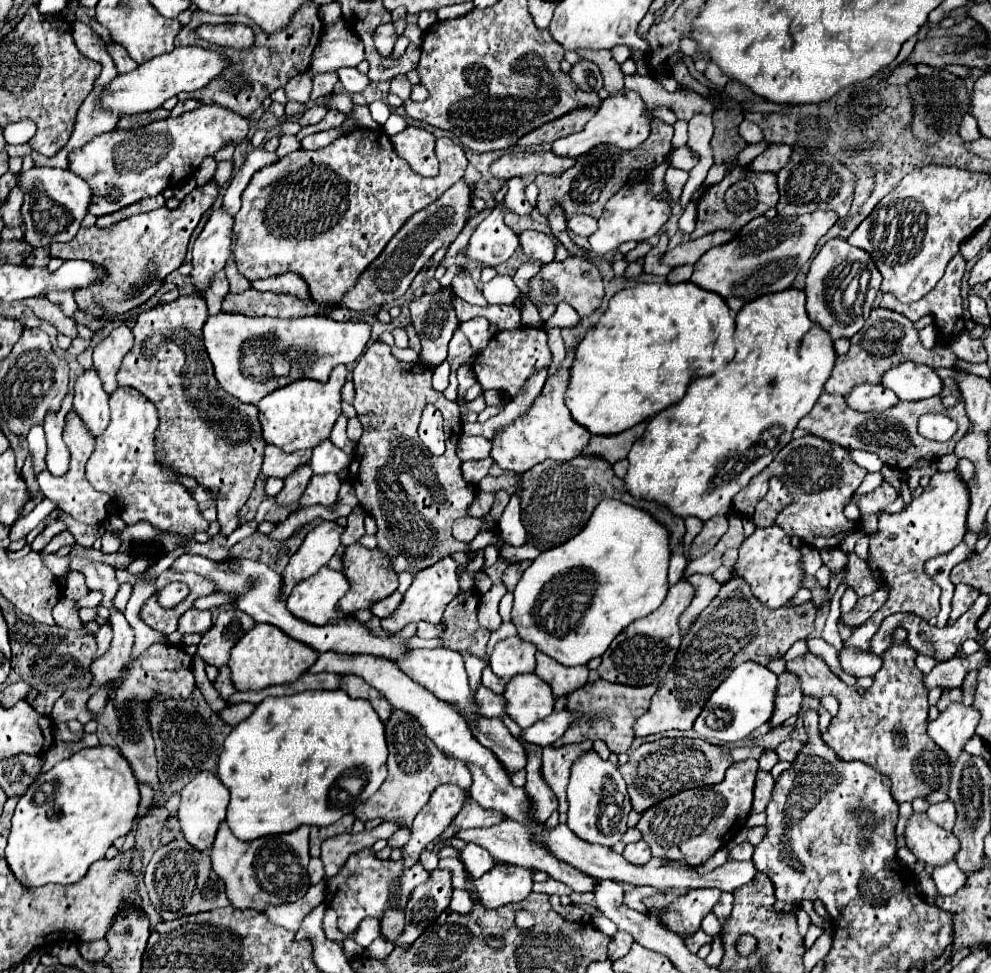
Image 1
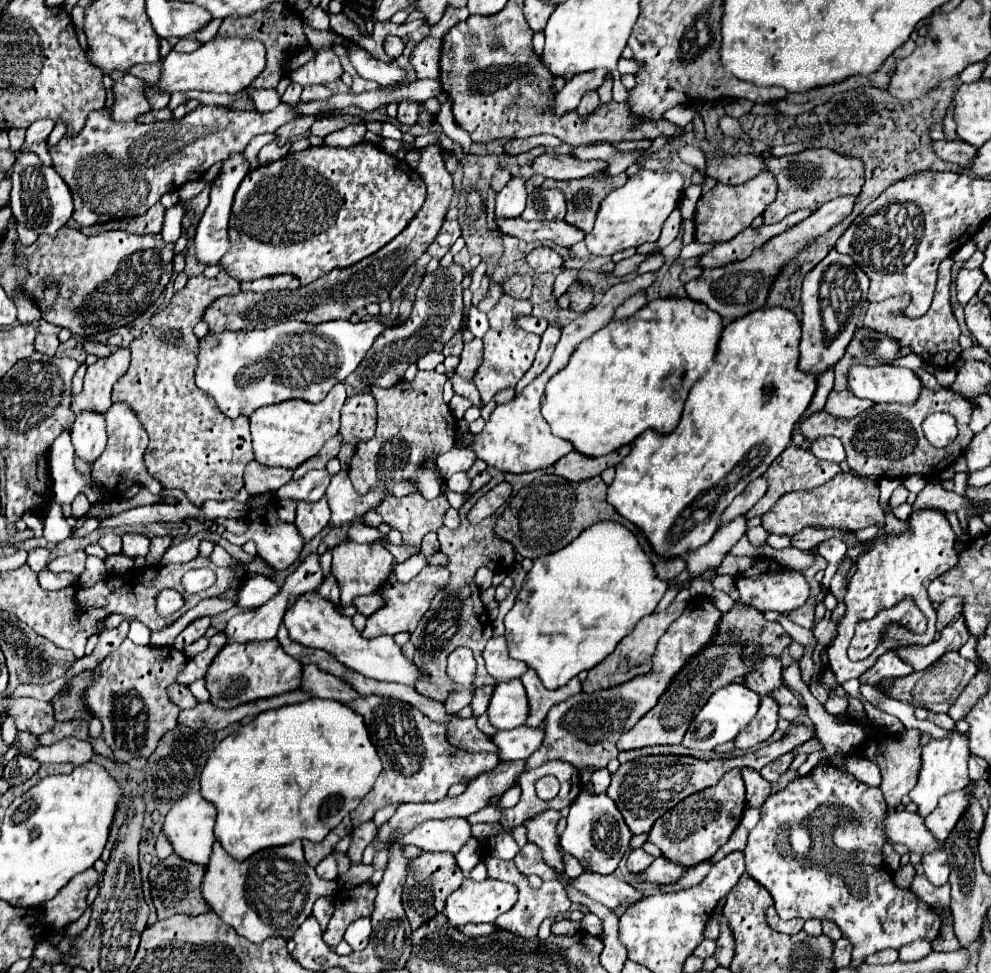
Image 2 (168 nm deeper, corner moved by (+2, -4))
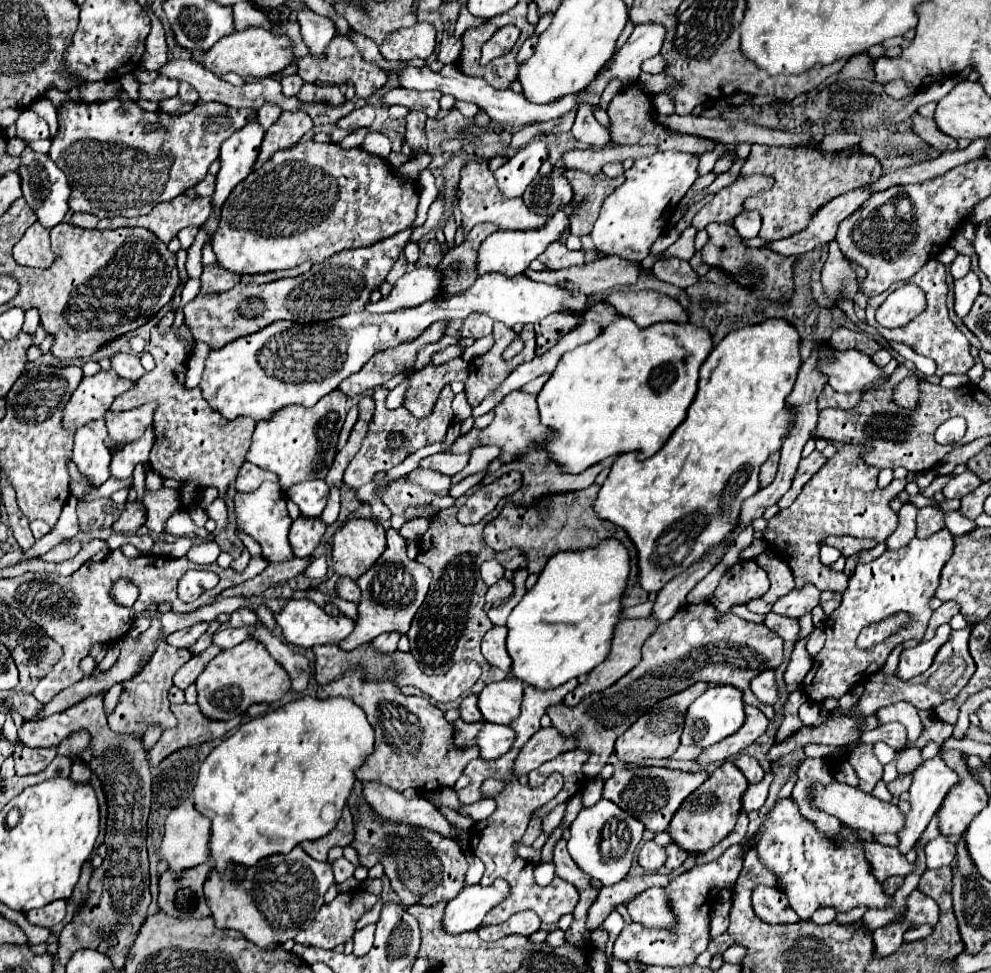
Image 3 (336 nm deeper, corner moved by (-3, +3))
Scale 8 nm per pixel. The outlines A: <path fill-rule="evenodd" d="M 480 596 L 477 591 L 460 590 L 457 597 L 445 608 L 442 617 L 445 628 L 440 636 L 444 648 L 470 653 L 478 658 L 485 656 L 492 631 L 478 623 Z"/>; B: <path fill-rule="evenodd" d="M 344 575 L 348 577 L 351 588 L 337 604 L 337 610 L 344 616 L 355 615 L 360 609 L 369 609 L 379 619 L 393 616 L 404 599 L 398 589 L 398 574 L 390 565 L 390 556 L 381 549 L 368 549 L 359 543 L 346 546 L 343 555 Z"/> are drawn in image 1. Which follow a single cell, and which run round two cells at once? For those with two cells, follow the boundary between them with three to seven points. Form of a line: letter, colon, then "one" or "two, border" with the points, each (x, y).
A: one
B: two, border (395, 590), (383, 599), (378, 600), (370, 609)

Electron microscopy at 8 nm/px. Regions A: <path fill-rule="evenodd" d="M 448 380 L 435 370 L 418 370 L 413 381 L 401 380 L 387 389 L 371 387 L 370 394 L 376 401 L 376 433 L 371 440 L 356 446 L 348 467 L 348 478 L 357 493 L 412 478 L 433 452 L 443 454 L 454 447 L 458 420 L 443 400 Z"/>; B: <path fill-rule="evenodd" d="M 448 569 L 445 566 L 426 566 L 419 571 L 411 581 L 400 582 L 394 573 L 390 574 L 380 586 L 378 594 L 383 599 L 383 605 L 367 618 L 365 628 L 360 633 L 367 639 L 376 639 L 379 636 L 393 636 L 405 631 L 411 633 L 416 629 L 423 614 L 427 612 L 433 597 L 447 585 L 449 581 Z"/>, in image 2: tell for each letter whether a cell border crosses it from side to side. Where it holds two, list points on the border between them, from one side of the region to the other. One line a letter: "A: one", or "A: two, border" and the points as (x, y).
A: one
B: one

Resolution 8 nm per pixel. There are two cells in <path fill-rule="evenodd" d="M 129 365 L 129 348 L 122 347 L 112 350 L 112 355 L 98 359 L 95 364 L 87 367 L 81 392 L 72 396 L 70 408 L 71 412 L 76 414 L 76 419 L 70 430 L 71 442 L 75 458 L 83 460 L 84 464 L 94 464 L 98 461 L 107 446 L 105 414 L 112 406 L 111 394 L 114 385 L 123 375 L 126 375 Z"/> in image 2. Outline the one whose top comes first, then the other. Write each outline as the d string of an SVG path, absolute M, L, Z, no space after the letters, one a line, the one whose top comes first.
M122 347L112 350L112 355L98 359L87 367L81 392L72 396L71 412L94 412L105 416L112 406L114 385L126 375L129 365L129 348Z
M94 412L76 414L70 435L75 458L94 464L107 446L105 416Z

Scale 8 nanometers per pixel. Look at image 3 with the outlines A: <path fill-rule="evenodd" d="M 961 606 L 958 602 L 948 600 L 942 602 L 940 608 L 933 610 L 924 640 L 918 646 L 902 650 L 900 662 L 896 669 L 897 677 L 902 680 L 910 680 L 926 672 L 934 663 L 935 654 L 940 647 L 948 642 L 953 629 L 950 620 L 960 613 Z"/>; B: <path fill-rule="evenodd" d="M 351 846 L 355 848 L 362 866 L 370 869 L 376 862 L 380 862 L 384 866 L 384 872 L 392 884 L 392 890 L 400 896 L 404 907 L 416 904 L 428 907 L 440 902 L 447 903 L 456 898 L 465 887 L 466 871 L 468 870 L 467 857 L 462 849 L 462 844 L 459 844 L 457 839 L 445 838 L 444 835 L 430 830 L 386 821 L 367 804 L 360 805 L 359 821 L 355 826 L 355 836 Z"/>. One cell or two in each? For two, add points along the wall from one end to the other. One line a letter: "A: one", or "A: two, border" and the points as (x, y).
A: two, border (948, 623), (941, 624), (935, 630), (935, 634), (932, 637), (924, 639)
B: one

